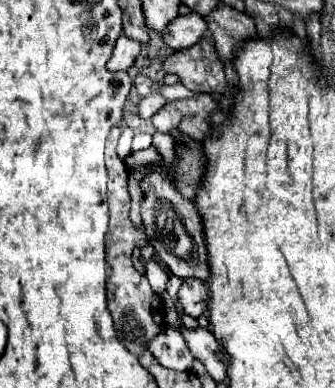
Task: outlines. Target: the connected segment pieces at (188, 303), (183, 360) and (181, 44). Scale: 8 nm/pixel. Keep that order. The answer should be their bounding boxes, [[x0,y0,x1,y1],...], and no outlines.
[[179,278,207,318],[149,328,193,372],[163,12,207,50]]

